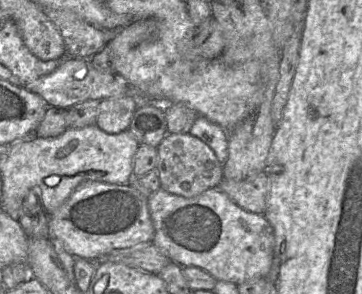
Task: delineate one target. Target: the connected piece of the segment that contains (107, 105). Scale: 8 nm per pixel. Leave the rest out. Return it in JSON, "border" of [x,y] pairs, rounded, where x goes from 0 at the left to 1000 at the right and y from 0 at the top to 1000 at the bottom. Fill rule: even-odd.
{"border":[[[362,327],[279,340],[265,425],[301,456],[348,446],[381,364],[384,347]]]}

